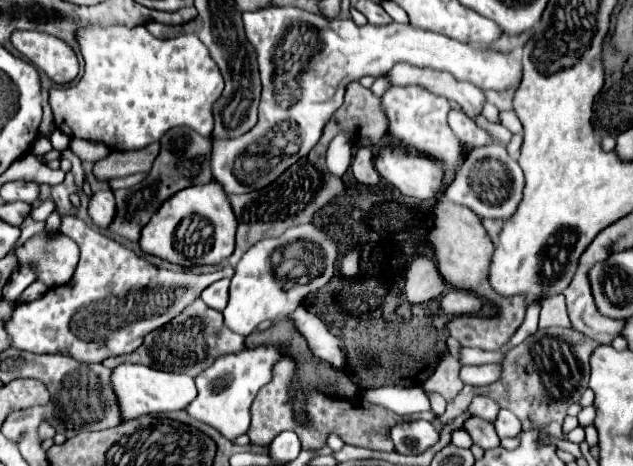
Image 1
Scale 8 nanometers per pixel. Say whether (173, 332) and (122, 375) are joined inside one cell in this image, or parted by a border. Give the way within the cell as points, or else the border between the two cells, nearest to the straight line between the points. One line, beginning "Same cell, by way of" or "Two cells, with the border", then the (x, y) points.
Two cells, with the border (112, 369), (126, 363), (142, 364), (155, 370), (162, 370), (163, 372), (188, 374), (194, 379)

